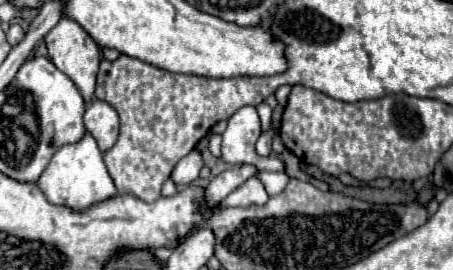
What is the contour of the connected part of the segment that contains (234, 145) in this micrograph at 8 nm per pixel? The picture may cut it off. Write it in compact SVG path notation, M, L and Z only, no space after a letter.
M242 107L230 119L222 135L222 159L228 165L256 165L258 169L272 171L272 161L258 157L254 143L260 137L260 119L256 107Z

